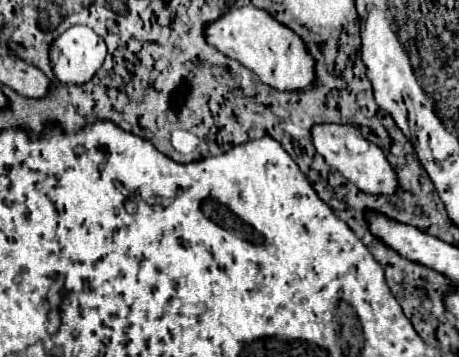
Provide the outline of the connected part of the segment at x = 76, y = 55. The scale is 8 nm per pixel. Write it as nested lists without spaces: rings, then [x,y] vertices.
[[[85,25],[69,27],[49,49],[55,77],[61,83],[87,83],[101,69],[105,55],[105,41]]]

